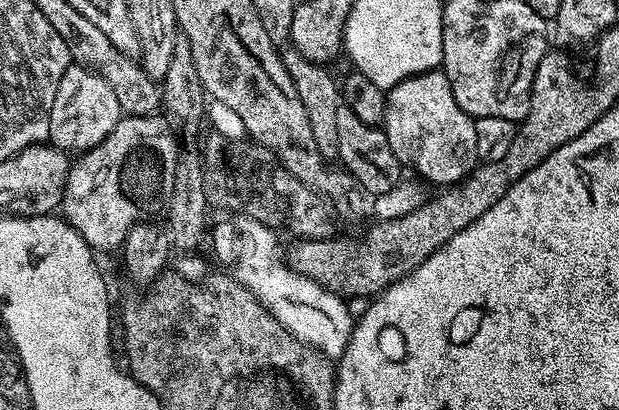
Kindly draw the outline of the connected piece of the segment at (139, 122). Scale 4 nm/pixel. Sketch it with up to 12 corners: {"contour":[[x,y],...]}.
{"contour":[[123,115],[60,212],[99,253],[170,205],[180,144]]}

